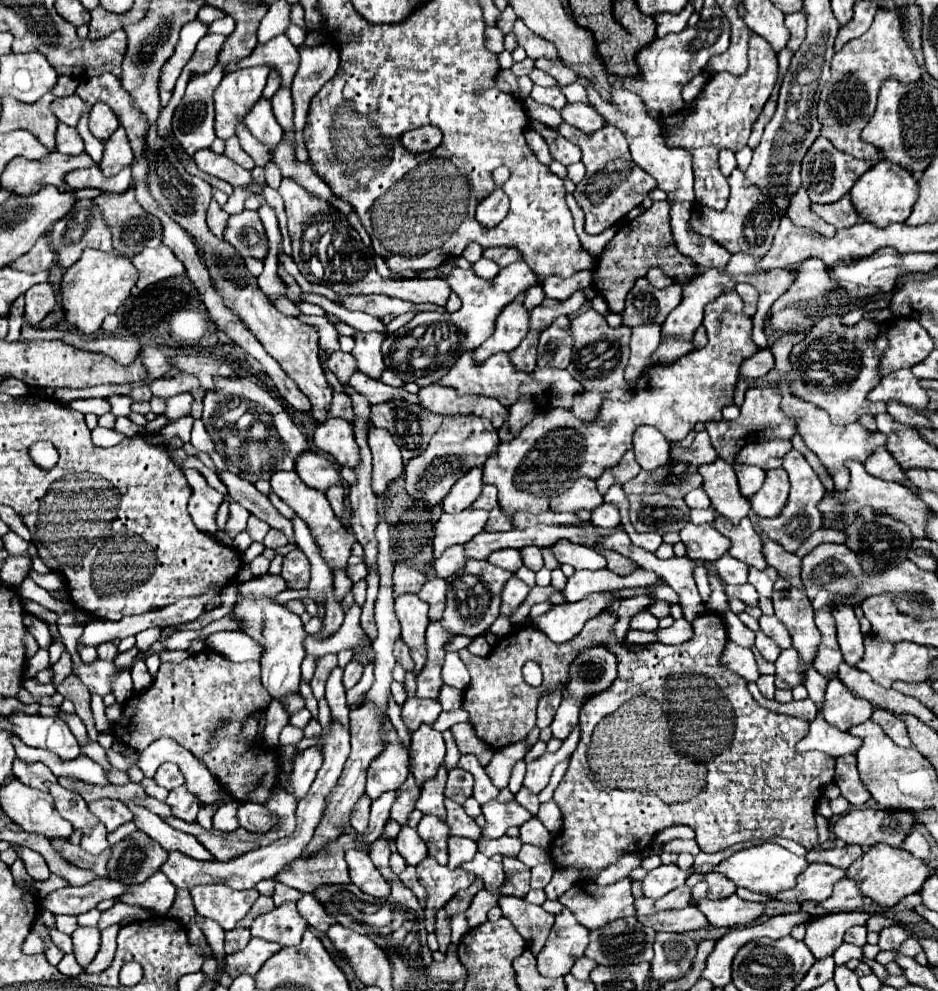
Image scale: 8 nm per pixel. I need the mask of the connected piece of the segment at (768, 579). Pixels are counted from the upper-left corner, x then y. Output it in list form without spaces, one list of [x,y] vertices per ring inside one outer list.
[[[767,566],[765,570],[757,570],[757,568],[749,568],[749,582],[757,588],[759,596],[765,596],[765,598],[771,598],[771,590],[773,590],[773,582],[777,578],[777,572]]]

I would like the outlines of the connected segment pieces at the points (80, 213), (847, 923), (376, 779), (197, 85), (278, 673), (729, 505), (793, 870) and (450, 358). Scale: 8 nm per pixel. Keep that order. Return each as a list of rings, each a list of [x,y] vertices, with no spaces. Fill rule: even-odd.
[[[91,198],[75,200],[65,218],[53,224],[51,238],[63,268],[73,266],[85,248],[99,248],[103,252],[113,250],[109,226]]]
[[[839,912],[839,914],[827,914],[821,920],[807,924],[805,944],[813,952],[815,958],[823,958],[833,954],[833,950],[841,944],[843,934],[847,928],[855,924],[865,924],[869,918],[867,912]]]
[[[387,722],[383,732],[385,750],[373,760],[367,772],[367,796],[379,798],[385,790],[399,788],[409,774],[409,752],[399,744],[393,726]]]
[[[215,64],[215,68],[207,74],[201,74],[197,78],[193,78],[187,86],[187,92],[181,100],[181,104],[175,110],[173,116],[173,134],[175,138],[181,142],[181,146],[185,148],[185,152],[189,156],[193,156],[197,150],[201,148],[209,148],[215,140],[215,110],[213,110],[213,92],[219,86],[219,82],[223,80],[225,72],[221,68],[221,64]]]
[[[241,596],[231,614],[241,618],[241,628],[239,632],[245,632],[253,640],[257,640],[263,648],[261,654],[261,664],[263,664],[263,686],[269,692],[269,696],[277,702],[283,704],[285,696],[297,694],[299,692],[299,682],[301,682],[301,662],[305,658],[303,650],[303,622],[297,614],[293,614],[285,604],[275,602],[273,598],[257,598],[251,600],[247,596]]]
[[[717,458],[711,464],[699,466],[699,474],[703,476],[703,490],[721,516],[725,516],[733,524],[739,524],[741,518],[751,514],[749,500],[739,492],[733,464]]]
[[[765,842],[759,846],[751,846],[747,850],[739,850],[735,852],[729,860],[717,864],[715,872],[721,872],[723,876],[727,876],[729,880],[735,882],[735,886],[743,886],[747,890],[753,892],[761,892],[767,896],[777,896],[783,890],[793,888],[793,884],[797,884],[797,876],[809,866],[805,856],[797,856],[793,852],[789,852],[787,848],[773,844],[773,842]]]
[[[519,260],[500,270],[492,280],[485,280],[485,278],[477,276],[473,272],[473,268],[469,268],[469,270],[455,268],[445,280],[447,282],[465,282],[463,308],[453,314],[421,312],[409,324],[405,324],[397,332],[389,334],[383,342],[383,358],[385,358],[387,368],[397,372],[403,380],[417,382],[419,386],[429,386],[429,384],[439,382],[441,376],[445,376],[445,372],[449,372],[449,368],[457,362],[457,356],[481,346],[481,342],[493,334],[499,312],[503,312],[503,308],[507,304],[511,304],[521,292],[525,292],[527,288],[535,285],[537,275],[523,260]],[[429,346],[435,346],[433,356],[425,356],[425,350]]]

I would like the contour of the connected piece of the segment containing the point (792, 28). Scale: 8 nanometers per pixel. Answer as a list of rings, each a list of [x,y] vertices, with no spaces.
[[[805,10],[787,14],[787,16],[785,16],[785,26],[787,26],[789,32],[791,32],[791,38],[789,38],[787,48],[797,50],[797,48],[803,44],[803,40],[805,40],[805,28],[807,28],[807,24],[805,24]]]

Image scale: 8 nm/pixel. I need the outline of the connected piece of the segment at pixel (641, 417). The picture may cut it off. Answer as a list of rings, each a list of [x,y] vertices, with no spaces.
[[[735,290],[725,292],[717,300],[709,302],[705,306],[705,318],[703,326],[707,328],[709,344],[701,350],[693,350],[679,360],[671,364],[653,364],[647,366],[639,378],[635,380],[635,386],[629,392],[629,400],[603,400],[603,406],[599,410],[599,416],[591,422],[585,424],[585,420],[577,420],[571,410],[565,408],[551,408],[545,412],[539,412],[533,422],[529,422],[517,438],[511,442],[505,442],[499,446],[497,456],[491,456],[483,464],[483,482],[485,484],[495,484],[499,490],[499,504],[505,514],[511,512],[545,512],[549,510],[549,500],[553,496],[559,496],[561,492],[569,490],[573,482],[581,476],[587,476],[591,480],[597,480],[605,470],[613,468],[619,464],[623,454],[633,448],[633,432],[641,424],[651,424],[659,428],[667,440],[671,442],[681,442],[697,422],[711,422],[711,420],[721,420],[721,410],[725,406],[733,404],[733,390],[735,384],[739,382],[739,368],[745,358],[753,356],[759,348],[751,340],[751,328],[753,322],[749,316],[743,314],[743,300],[737,296]]]

